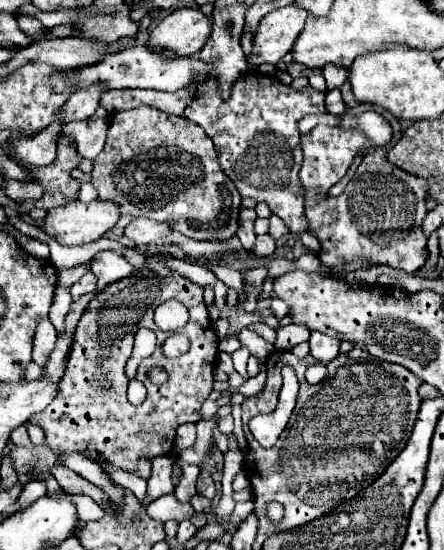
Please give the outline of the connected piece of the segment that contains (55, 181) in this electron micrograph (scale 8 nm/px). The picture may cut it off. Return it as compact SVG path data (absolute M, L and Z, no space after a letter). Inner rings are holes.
M60 137L58 139L58 157L56 157L54 165L34 167L34 165L26 165L26 163L18 163L26 171L30 171L34 181L38 185L42 185L46 195L50 197L50 201L24 201L24 203L20 203L18 205L20 213L30 213L34 207L50 211L54 207L76 201L78 191L80 191L80 181L74 179L70 173L72 173L72 169L76 169L80 165L80 161L82 161L82 155L74 147L74 141L68 137Z

